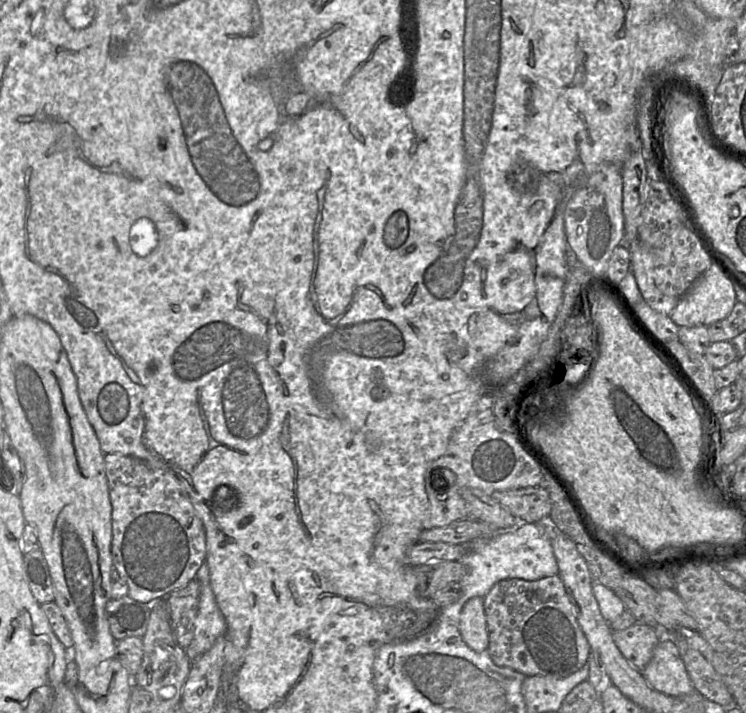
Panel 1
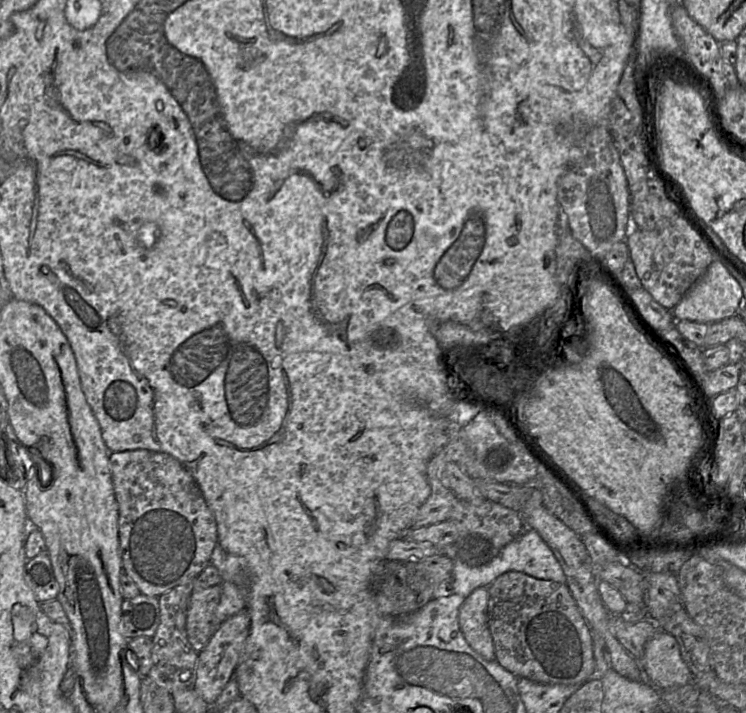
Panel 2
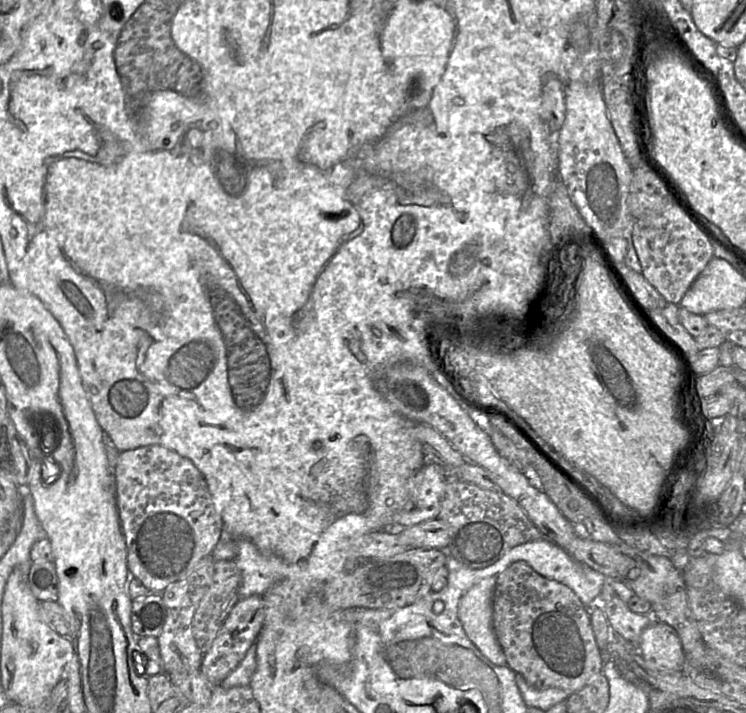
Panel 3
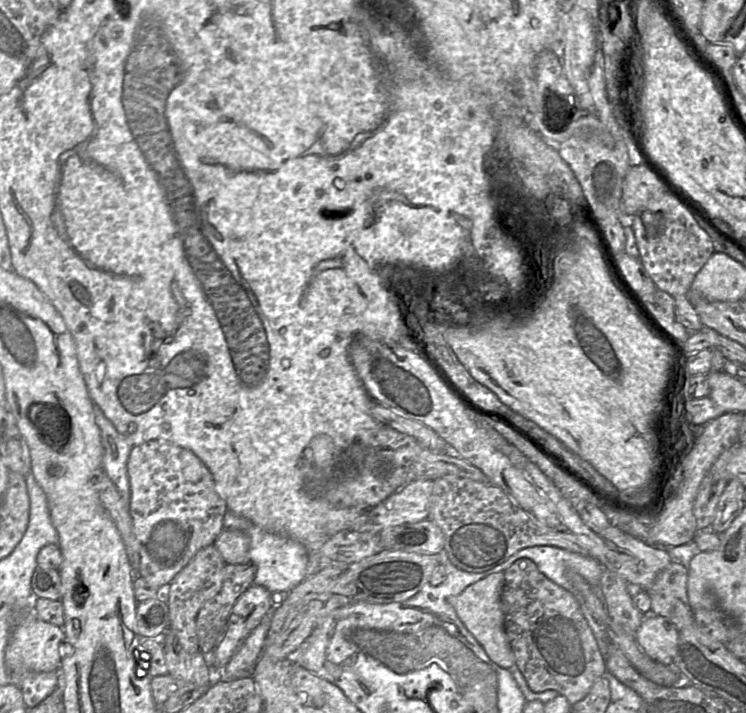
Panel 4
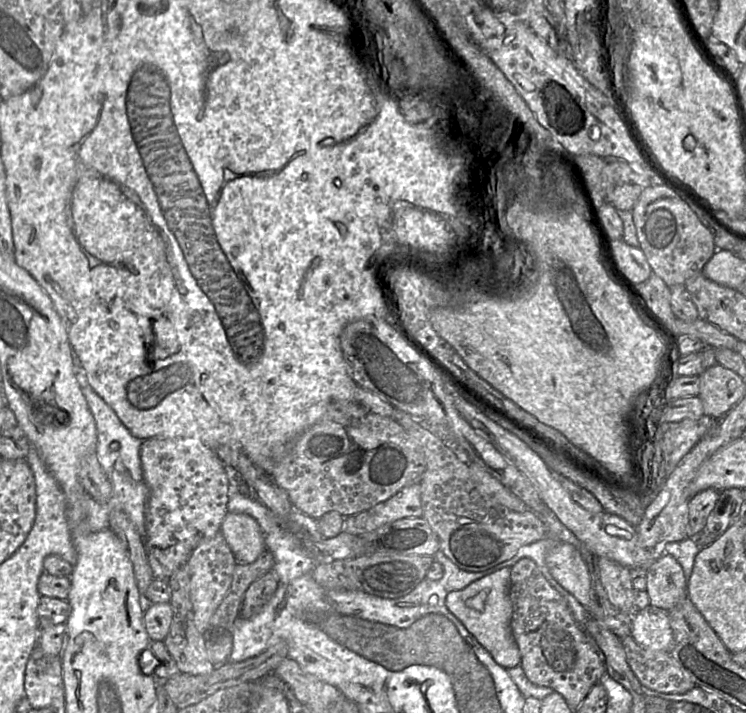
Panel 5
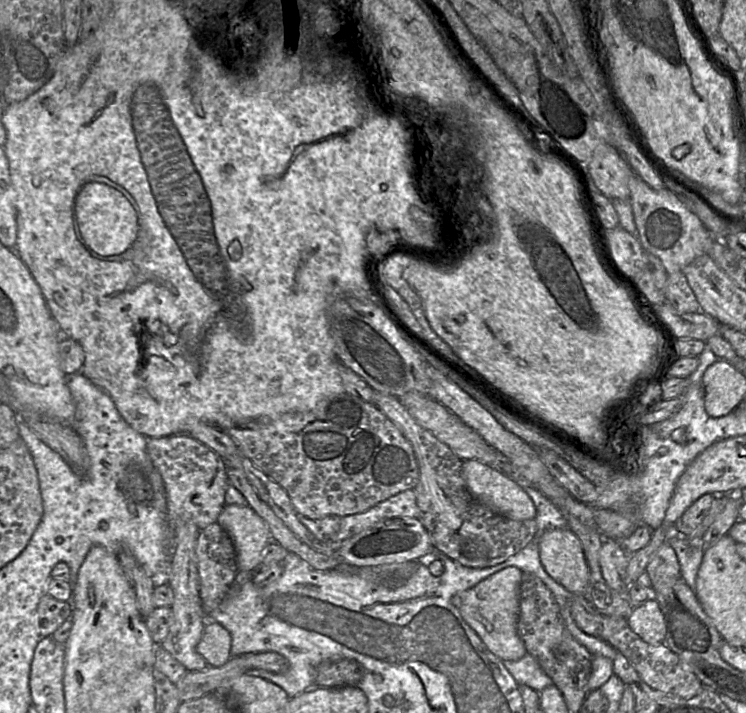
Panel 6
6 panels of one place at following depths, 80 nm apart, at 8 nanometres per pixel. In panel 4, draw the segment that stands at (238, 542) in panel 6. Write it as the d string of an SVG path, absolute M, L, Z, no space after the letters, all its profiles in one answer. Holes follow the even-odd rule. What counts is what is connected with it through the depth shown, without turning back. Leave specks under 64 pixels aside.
M223 528L214 542L227 564L248 564L250 538L241 530Z

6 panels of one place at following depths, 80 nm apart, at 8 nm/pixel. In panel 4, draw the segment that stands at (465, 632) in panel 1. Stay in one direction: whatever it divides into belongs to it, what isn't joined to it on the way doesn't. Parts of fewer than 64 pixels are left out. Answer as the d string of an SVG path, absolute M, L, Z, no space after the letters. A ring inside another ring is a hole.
M494 573L469 585L459 595L450 596L448 602L453 606L467 630L483 647L488 657L498 666L511 669L515 666L515 656L504 628L504 613L501 606L503 584L504 573Z

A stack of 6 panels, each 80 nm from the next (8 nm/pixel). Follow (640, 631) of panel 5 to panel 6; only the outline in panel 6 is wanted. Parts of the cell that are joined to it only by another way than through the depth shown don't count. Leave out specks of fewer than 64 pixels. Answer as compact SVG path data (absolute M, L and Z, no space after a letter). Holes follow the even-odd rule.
M655 598L634 606L627 622L634 633L648 644L665 643L666 623Z

